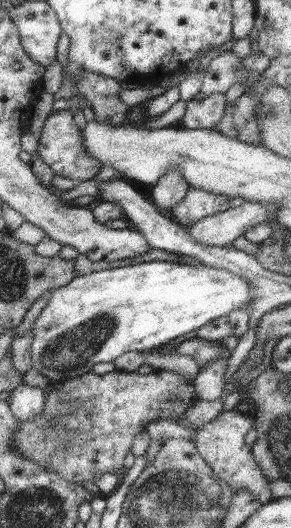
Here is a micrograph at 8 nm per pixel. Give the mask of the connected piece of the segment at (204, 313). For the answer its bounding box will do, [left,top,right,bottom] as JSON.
[29,260,253,384]

